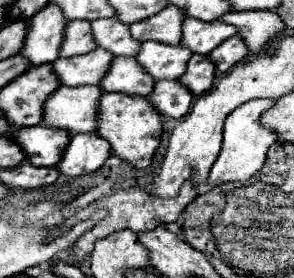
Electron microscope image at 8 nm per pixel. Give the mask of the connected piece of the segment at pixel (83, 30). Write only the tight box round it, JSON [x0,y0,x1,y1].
[60,21,96,57]

